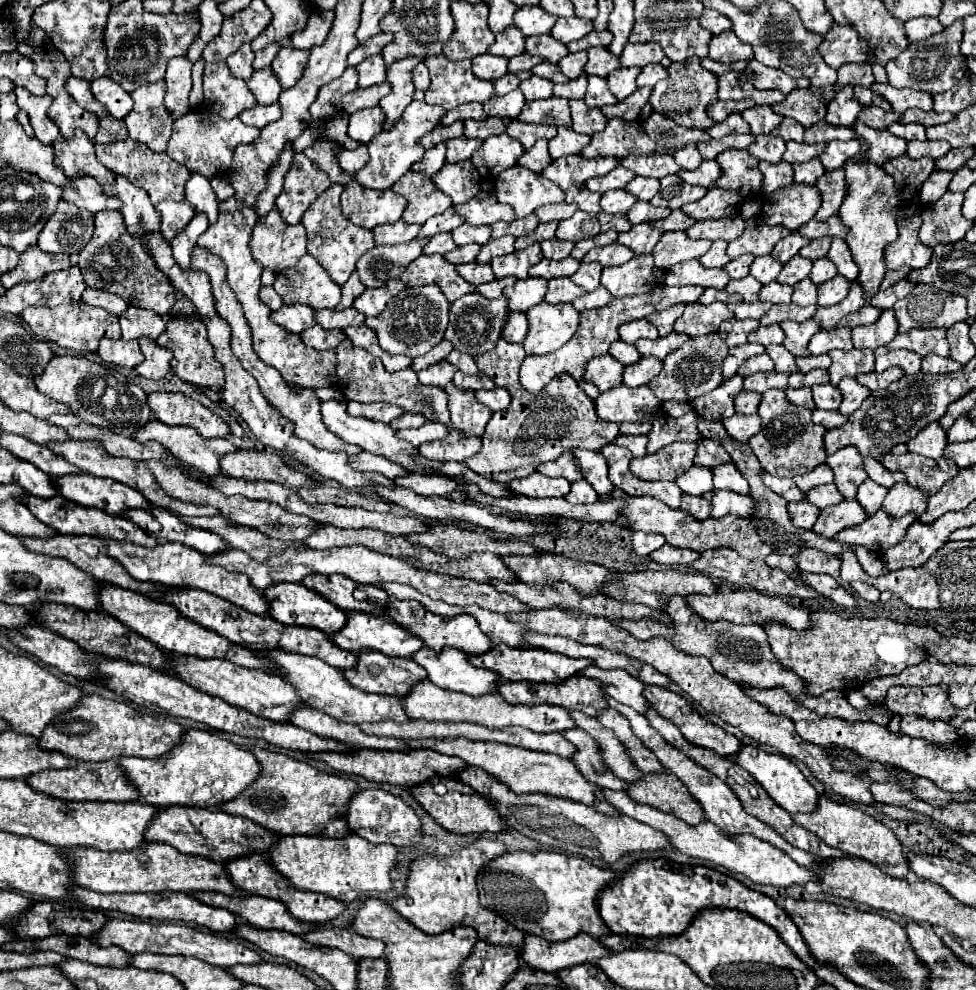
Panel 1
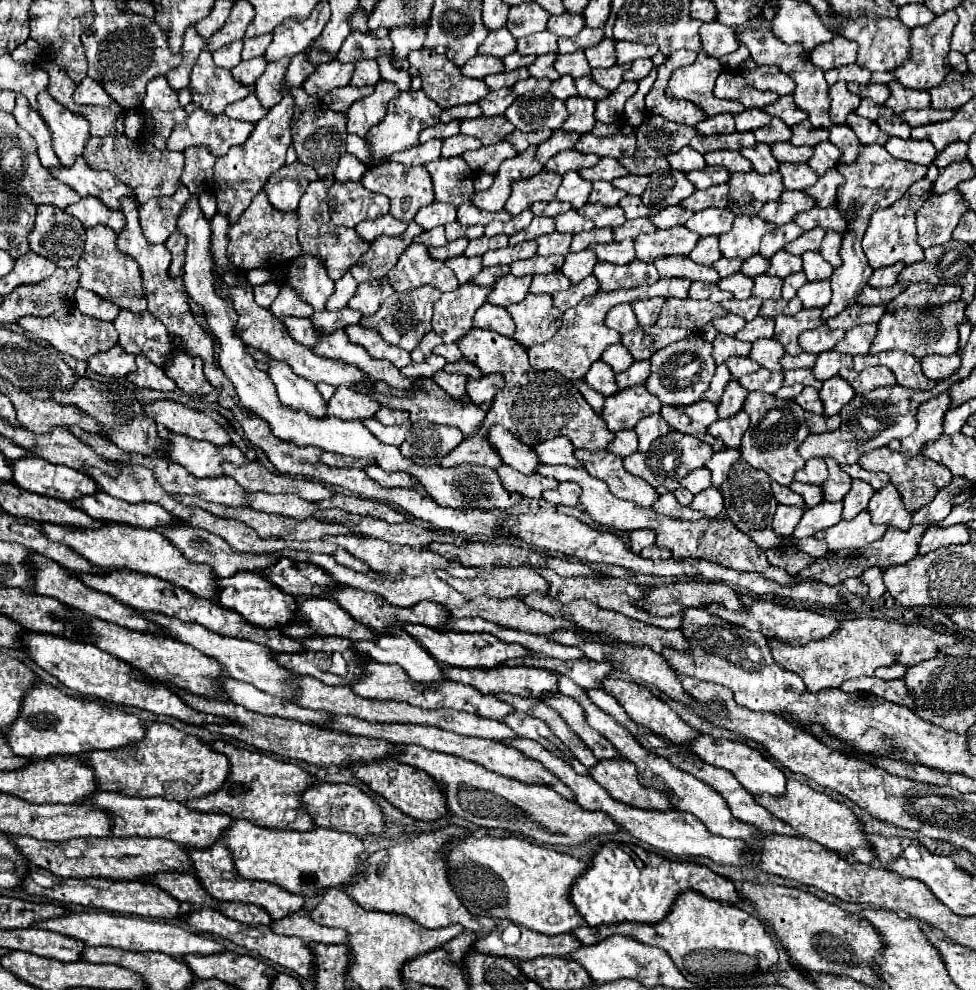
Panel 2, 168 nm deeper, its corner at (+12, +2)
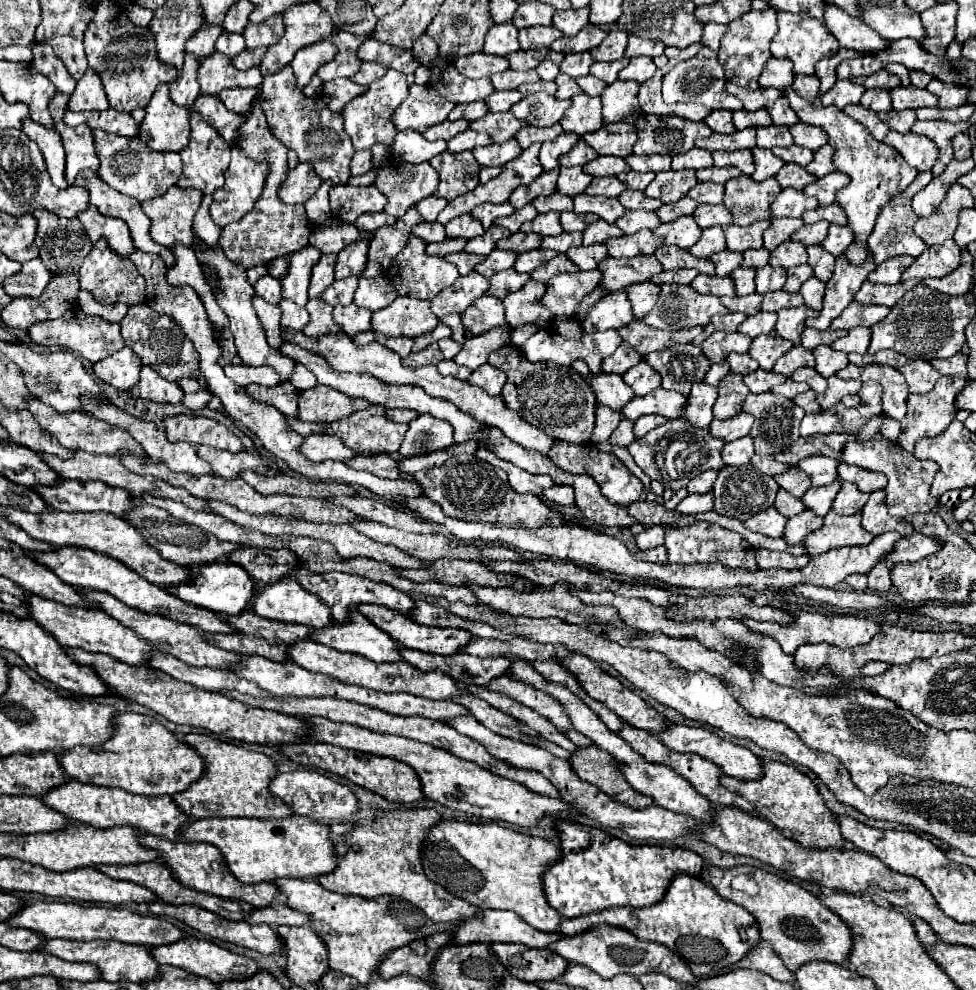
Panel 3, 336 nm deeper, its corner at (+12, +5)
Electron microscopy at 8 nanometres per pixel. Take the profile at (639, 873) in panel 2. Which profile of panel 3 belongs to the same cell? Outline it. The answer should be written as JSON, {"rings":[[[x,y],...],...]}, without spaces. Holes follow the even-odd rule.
{"rings":[[[558,820],[556,832],[560,838],[560,858],[542,874],[544,896],[548,904],[566,918],[598,912],[614,906],[644,908],[662,900],[674,874],[686,872],[700,876],[704,860],[684,848],[664,846],[632,846],[608,836],[598,828],[580,826],[576,822]]]}

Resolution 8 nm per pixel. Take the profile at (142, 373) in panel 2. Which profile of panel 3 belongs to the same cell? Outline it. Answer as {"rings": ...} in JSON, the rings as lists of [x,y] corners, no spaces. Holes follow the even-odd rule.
{"rings":[[[142,366],[140,382],[130,390],[130,394],[138,398],[146,398],[150,402],[158,402],[158,404],[180,404],[184,396],[178,384],[164,380],[160,374],[156,374],[148,366]]]}

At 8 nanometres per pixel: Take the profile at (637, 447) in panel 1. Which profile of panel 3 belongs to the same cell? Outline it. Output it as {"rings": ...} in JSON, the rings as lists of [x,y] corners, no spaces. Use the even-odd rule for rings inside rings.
{"rings":[[[622,418],[618,428],[612,432],[610,436],[610,444],[616,444],[616,446],[628,446],[632,440],[634,440],[634,432],[632,432],[632,426],[634,422],[628,420],[628,418]]]}

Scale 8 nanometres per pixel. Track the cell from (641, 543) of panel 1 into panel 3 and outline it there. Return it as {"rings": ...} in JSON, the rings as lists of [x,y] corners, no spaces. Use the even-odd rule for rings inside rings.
{"rings":[[[654,526],[654,528],[640,532],[636,536],[636,542],[638,542],[640,550],[648,550],[648,548],[654,548],[654,546],[662,546],[664,536],[666,536],[666,526]]]}

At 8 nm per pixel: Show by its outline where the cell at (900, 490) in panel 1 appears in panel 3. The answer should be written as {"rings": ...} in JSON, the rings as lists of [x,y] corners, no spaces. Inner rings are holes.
{"rings":[[[884,490],[872,492],[868,502],[864,504],[864,508],[862,508],[862,528],[868,530],[874,536],[880,536],[880,534],[892,530],[892,532],[898,532],[900,536],[908,538],[914,532],[914,528],[906,520],[892,518],[888,514],[886,500],[884,500]]]}

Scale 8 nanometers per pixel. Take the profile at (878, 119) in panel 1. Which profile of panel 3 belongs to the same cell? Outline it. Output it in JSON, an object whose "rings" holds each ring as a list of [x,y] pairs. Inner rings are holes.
{"rings":[[[866,90],[860,104],[868,110],[874,110],[874,112],[888,112],[892,110],[892,104],[890,104],[890,94],[888,90]]]}

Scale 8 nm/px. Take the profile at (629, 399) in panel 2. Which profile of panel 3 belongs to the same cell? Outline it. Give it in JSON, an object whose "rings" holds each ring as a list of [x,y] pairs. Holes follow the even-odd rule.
{"rings":[[[658,388],[648,396],[642,396],[642,398],[636,396],[634,400],[630,400],[622,410],[622,414],[628,416],[630,420],[636,420],[644,414],[660,414],[660,416],[666,416],[668,420],[674,420],[682,416],[684,404],[688,404],[688,396],[674,390]]]}

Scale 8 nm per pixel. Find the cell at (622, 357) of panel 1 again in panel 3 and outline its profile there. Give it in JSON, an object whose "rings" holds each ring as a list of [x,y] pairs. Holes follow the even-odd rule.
{"rings":[[[622,342],[612,356],[602,360],[602,372],[606,372],[606,374],[624,374],[626,370],[630,370],[632,366],[636,366],[642,360],[644,358],[636,350],[632,350],[628,344]]]}

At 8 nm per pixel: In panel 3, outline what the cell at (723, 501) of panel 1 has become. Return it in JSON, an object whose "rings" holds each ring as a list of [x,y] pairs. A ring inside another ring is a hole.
{"rings":[[[712,492],[706,494],[688,494],[678,506],[676,512],[680,514],[698,514],[712,510]]]}

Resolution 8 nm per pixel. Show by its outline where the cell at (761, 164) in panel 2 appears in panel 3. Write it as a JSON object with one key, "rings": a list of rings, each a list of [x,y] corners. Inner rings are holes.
{"rings":[[[754,148],[752,154],[754,154],[754,164],[756,164],[756,170],[754,170],[752,178],[754,178],[756,182],[762,182],[762,180],[766,180],[766,178],[776,176],[776,172],[784,166],[784,160],[776,158],[776,156],[772,154],[772,150]]]}

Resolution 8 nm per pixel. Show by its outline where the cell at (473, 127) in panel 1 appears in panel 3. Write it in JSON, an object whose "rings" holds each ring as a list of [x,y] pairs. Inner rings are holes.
{"rings":[[[488,112],[484,118],[480,118],[476,122],[470,122],[472,130],[488,132],[492,142],[498,142],[498,144],[514,138],[514,134],[524,126],[526,124],[522,120],[516,120],[510,112],[498,112],[498,114],[496,112]]]}

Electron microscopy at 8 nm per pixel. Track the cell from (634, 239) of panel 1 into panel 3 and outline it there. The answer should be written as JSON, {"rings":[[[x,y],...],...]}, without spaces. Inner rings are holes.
{"rings":[[[626,210],[620,220],[616,220],[616,226],[624,230],[624,234],[634,234],[642,228],[658,228],[662,222],[656,216],[656,212],[644,212],[644,210]]]}

